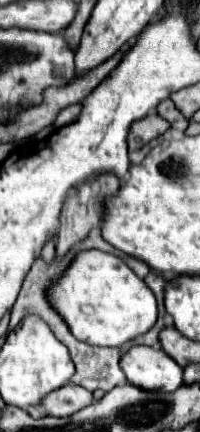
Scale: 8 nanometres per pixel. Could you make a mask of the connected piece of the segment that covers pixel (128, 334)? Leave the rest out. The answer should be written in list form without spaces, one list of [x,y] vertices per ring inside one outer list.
[[[100,250],[80,252],[58,284],[48,290],[48,298],[72,334],[92,346],[122,346],[146,334],[158,318],[158,304],[146,282],[124,260]]]

